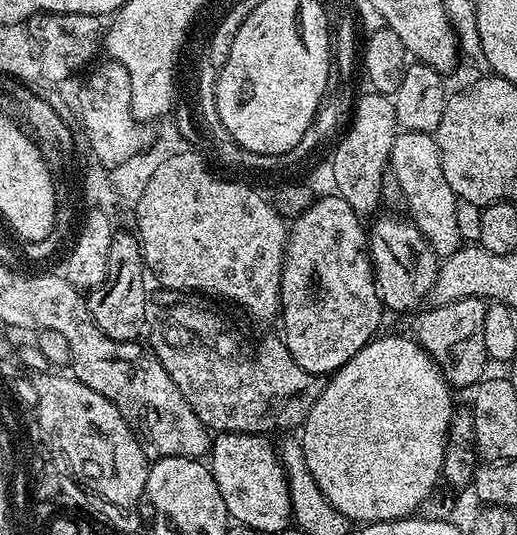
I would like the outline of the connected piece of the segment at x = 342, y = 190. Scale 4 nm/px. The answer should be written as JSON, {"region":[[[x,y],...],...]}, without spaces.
{"region":[[[365,92],[357,102],[360,109],[356,111],[356,127],[353,127],[352,134],[345,136],[342,144],[338,146],[340,152],[337,152],[334,171],[335,191],[343,200],[350,202],[352,209],[362,218],[371,217],[380,204],[384,172],[386,176],[390,168],[394,138],[398,131],[393,101],[382,92]]]}

